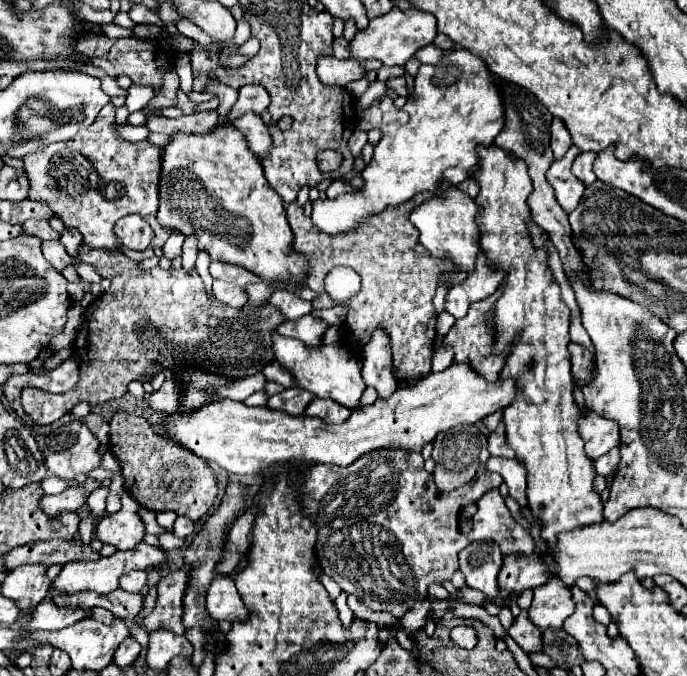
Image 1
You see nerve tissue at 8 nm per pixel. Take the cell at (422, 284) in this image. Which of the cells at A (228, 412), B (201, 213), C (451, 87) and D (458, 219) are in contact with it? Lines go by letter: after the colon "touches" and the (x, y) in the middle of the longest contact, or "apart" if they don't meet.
A: touches (415, 383)
B: touches (293, 248)
C: touches (369, 219)
D: touches (418, 236)

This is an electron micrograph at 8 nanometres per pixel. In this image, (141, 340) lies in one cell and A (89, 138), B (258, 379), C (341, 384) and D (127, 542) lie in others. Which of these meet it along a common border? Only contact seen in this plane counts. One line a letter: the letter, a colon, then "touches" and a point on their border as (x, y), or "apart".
A: touches (98, 248)
B: touches (248, 375)
C: touches (271, 346)
D: apart

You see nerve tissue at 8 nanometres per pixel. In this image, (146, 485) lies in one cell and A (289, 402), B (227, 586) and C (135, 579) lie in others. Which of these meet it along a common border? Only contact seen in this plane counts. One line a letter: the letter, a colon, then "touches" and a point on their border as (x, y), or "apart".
A: apart
B: apart
C: apart

